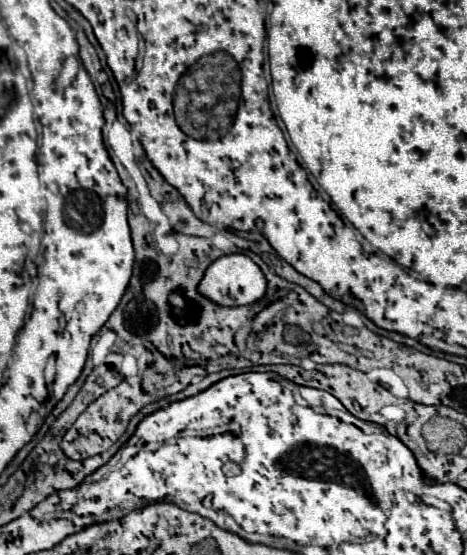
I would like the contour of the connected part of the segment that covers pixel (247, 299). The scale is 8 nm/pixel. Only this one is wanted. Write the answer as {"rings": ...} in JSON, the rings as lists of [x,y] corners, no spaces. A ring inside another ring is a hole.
{"rings":[[[246,254],[220,256],[204,272],[204,276],[198,284],[198,292],[202,292],[202,296],[206,296],[208,300],[212,300],[214,304],[220,304],[220,306],[252,304],[266,294],[266,278],[264,278],[262,270]]]}

